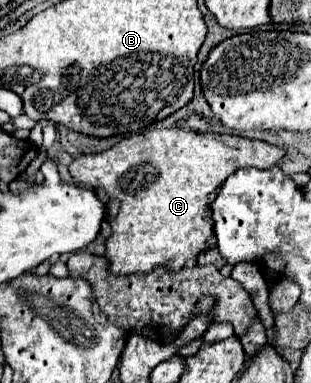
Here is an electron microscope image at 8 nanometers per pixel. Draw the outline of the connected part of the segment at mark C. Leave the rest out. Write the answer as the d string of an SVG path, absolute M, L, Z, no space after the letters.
M170 128L170 130L150 130L144 134L134 134L120 140L112 148L98 154L78 156L70 166L70 176L86 188L104 188L110 198L120 202L118 214L110 220L112 234L106 238L108 272L110 274L134 274L150 272L154 266L164 264L170 270L182 268L188 260L206 248L206 238L210 236L210 224L204 220L204 208L210 204L208 194L216 190L232 172L240 166L270 168L278 164L284 150L262 140L252 140L232 134L202 134L190 128Z

